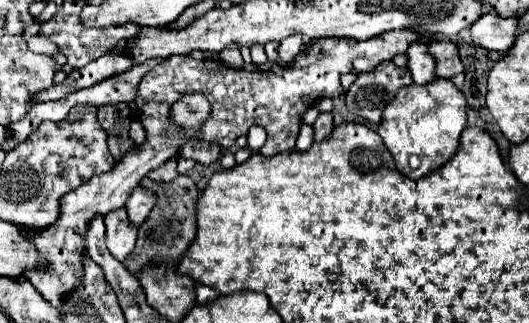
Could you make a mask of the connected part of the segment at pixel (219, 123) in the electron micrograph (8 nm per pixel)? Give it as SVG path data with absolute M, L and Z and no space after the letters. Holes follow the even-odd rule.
M390 29L366 41L346 37L312 39L306 51L298 53L286 65L274 63L270 71L234 69L216 59L194 61L190 57L172 57L160 67L154 67L140 81L136 97L138 119L140 123L148 123L148 139L142 145L128 149L110 171L94 175L88 183L64 195L60 199L60 215L50 227L28 229L18 225L18 231L24 233L24 239L28 239L34 245L36 253L42 255L48 263L46 269L30 269L26 279L54 307L58 307L60 295L72 291L72 287L80 281L80 255L84 253L84 231L90 219L98 213L110 213L124 207L132 187L136 187L152 169L164 165L172 157L178 157L178 151L186 141L198 139L206 143L216 143L222 149L230 149L232 145L236 145L236 139L240 135L248 135L248 129L252 125L260 125L266 129L268 136L259 151L262 155L268 157L280 151L292 151L308 107L312 107L322 97L334 99L344 93L340 85L340 75L350 73L352 69L354 73L368 73L376 69L378 63L392 59L396 53L406 53L408 45L414 41L426 43L428 39L408 29ZM188 93L202 93L206 99L210 99L212 111L200 127L182 127L170 119L172 105Z

